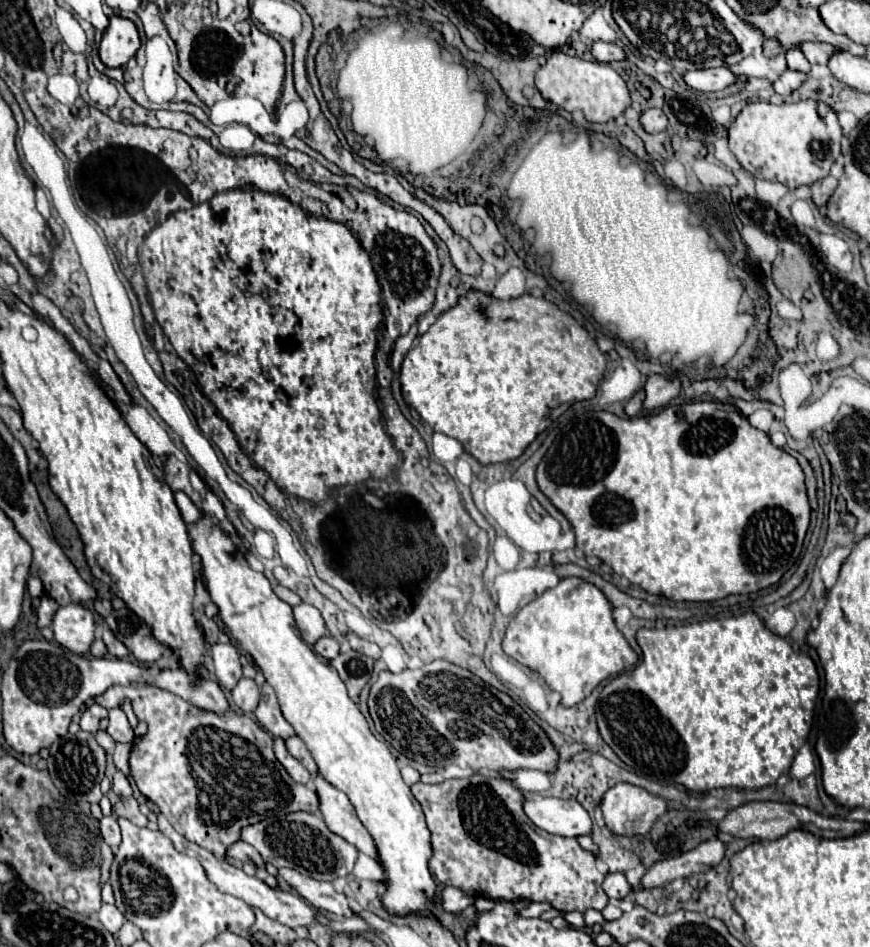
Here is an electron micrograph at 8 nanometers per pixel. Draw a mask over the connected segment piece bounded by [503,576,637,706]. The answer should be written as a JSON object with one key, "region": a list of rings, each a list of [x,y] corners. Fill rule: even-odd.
{"region":[[[575,576],[563,578],[555,588],[545,590],[539,598],[523,606],[517,612],[517,616],[513,616],[513,620],[509,622],[507,634],[503,638],[503,650],[507,656],[515,658],[523,666],[529,666],[531,670],[539,672],[543,680],[549,684],[549,688],[561,694],[563,706],[579,704],[597,688],[597,684],[625,672],[625,668],[631,670],[637,664],[637,654],[633,652],[625,636],[615,626],[613,606],[607,600],[607,596],[595,584]]]}

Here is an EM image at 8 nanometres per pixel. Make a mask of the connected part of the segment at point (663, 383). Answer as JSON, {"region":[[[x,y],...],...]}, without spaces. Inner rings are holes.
{"region":[[[651,374],[647,384],[645,384],[645,408],[655,410],[665,406],[669,400],[673,400],[681,390],[681,380],[679,378],[665,378],[661,374]]]}

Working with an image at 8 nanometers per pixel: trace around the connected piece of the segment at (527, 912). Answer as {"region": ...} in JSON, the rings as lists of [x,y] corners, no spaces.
{"region":[[[531,902],[531,904],[527,904],[523,910],[519,910],[517,914],[521,914],[523,918],[539,918],[543,912],[547,912],[547,910],[551,910],[551,906],[549,906],[549,902]]]}

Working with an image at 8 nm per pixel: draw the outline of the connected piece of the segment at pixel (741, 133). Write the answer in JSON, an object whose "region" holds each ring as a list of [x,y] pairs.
{"region":[[[799,100],[781,106],[769,102],[751,102],[741,110],[741,114],[729,128],[729,148],[735,154],[735,158],[743,164],[743,168],[747,168],[755,178],[781,182],[789,188],[805,184],[811,186],[819,178],[825,178],[829,174],[829,168],[841,154],[841,138],[843,132],[833,108],[825,102],[813,102],[813,100]]]}

